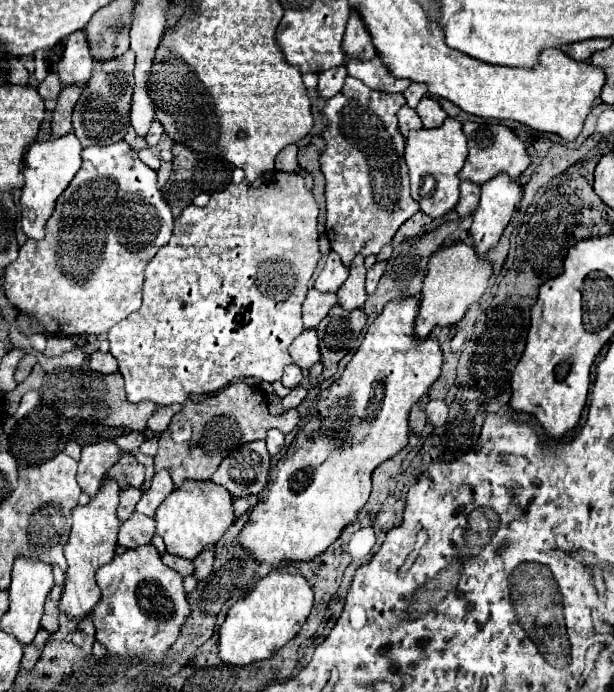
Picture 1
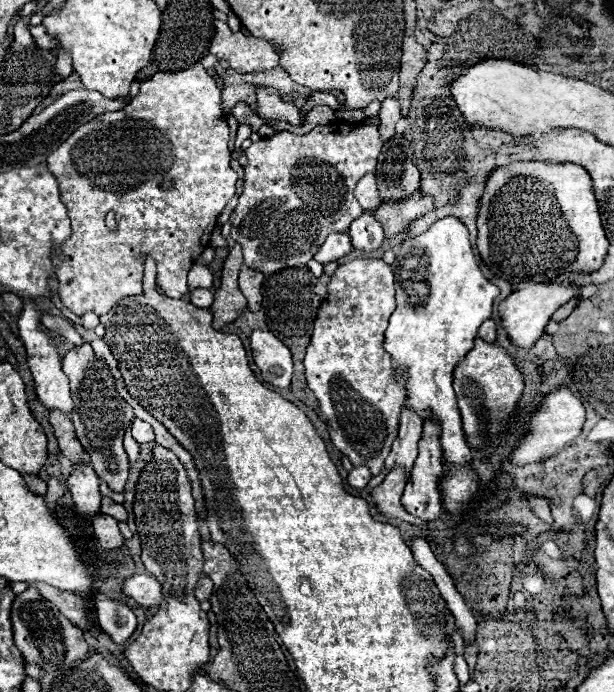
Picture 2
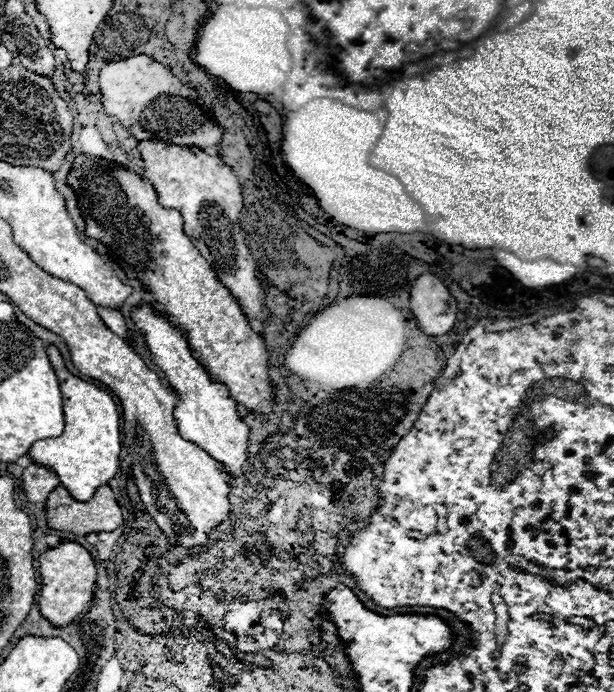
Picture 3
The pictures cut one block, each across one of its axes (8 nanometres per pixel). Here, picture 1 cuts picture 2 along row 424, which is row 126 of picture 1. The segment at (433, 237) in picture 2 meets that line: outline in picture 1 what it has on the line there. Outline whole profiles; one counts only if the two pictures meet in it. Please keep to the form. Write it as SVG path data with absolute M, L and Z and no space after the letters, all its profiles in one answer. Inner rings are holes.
M446 118L440 128L422 128L420 132L410 132L406 140L406 164L410 176L412 198L420 204L420 210L430 218L440 218L454 210L460 196L458 172L466 162L466 136L462 124L454 118ZM426 178L432 178L434 188L426 190Z

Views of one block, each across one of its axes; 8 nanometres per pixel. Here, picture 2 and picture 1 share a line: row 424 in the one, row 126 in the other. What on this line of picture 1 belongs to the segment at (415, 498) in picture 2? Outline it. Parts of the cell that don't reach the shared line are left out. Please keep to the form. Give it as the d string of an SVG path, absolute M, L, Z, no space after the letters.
M426 96L424 100L420 100L420 104L416 106L416 112L420 114L424 128L438 128L438 126L442 126L442 122L444 122L446 116L448 116L448 114L440 108L438 100L434 100L434 98L430 98L430 96Z

